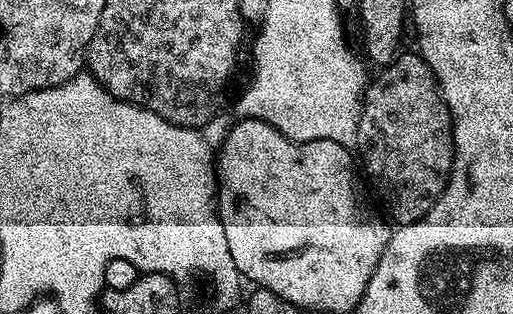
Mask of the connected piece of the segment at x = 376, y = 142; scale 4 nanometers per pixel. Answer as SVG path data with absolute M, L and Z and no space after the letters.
M401 53L392 63L383 67L376 79L367 83L364 100L360 108L358 124L358 154L364 157L364 170L372 177L374 185L380 189L384 202L388 205L387 217L393 223L405 226L416 222L442 196L452 173L452 114L440 95L440 85L436 83L432 70L419 53Z

